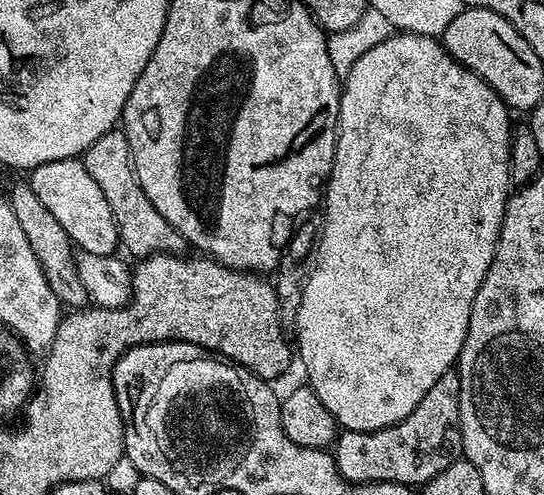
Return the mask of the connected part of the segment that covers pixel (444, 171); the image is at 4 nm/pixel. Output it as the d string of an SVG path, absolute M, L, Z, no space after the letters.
M413 32L391 34L362 54L343 77L340 119L336 121L336 153L322 196L322 231L318 237L314 263L304 281L302 306L298 306L294 325L294 344L298 349L298 360L304 363L307 383L316 391L318 398L322 398L322 406L330 410L341 429L373 432L402 422L402 418L406 418L406 414L410 414L410 410L422 402L426 390L430 390L430 386L434 386L442 374L453 371L459 361L466 330L470 326L470 310L482 286L482 278L486 278L486 270L490 270L500 237L504 208L513 187L508 163L514 123L508 115L510 109L504 99L485 80L478 78L478 74L454 59L435 36Z

